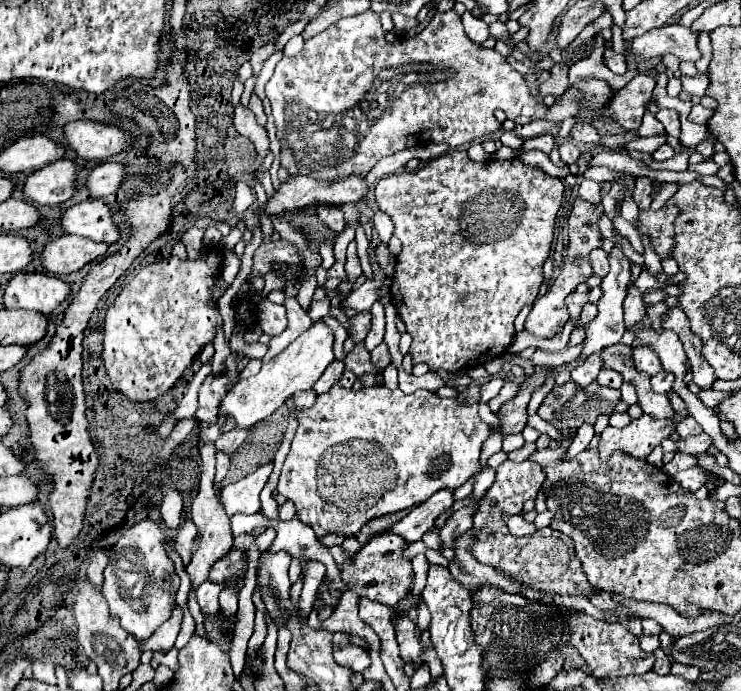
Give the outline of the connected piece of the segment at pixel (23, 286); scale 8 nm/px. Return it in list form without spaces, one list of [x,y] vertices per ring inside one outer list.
[[[16,273],[6,291],[4,305],[8,309],[26,309],[52,313],[70,295],[70,285],[48,273]]]

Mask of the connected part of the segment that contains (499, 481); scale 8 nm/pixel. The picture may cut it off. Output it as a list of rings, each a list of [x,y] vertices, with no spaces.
[[[504,461],[496,469],[496,479],[492,487],[486,491],[486,495],[480,499],[478,509],[472,515],[472,529],[476,529],[476,543],[472,547],[472,553],[478,561],[502,571],[504,575],[518,579],[520,585],[528,585],[534,591],[554,591],[558,595],[586,595],[594,591],[592,585],[586,583],[586,577],[582,573],[582,565],[576,561],[574,543],[570,537],[546,527],[536,531],[528,537],[514,537],[506,529],[506,523],[502,515],[506,512],[522,510],[527,500],[535,499],[540,491],[540,483],[544,483],[546,471],[534,463],[534,461]]]

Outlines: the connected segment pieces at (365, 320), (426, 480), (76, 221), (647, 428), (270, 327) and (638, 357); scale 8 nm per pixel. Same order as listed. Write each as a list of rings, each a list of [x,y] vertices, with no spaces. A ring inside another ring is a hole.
[[[362,311],[362,313],[358,313],[354,319],[350,319],[352,321],[352,327],[354,327],[354,331],[352,331],[352,339],[356,341],[356,343],[360,343],[360,341],[364,341],[366,339],[366,335],[368,335],[368,331],[370,331],[370,325],[372,325],[372,313],[370,311]]]
[[[336,383],[328,393],[318,395],[310,409],[298,411],[296,421],[298,425],[280,473],[278,493],[294,503],[298,519],[310,525],[318,537],[326,533],[358,537],[362,527],[374,517],[412,509],[440,489],[458,489],[478,473],[480,449],[490,433],[488,425],[478,417],[476,405],[442,399],[430,391],[404,395],[400,389],[390,391],[384,385],[352,391]],[[342,441],[374,441],[374,445],[382,445],[382,449],[394,457],[394,465],[398,465],[398,485],[394,485],[374,509],[366,509],[366,513],[334,509],[334,505],[326,505],[326,501],[318,497],[318,489],[314,489],[318,457],[322,457],[330,445],[342,445]]]
[[[102,199],[84,201],[70,207],[62,215],[62,229],[70,235],[82,235],[92,241],[116,243],[120,239],[120,227],[112,217],[110,205]]]
[[[676,413],[676,421],[662,421],[650,415],[642,415],[624,429],[606,427],[600,435],[598,455],[602,461],[608,461],[614,451],[622,451],[634,459],[646,459],[652,453],[654,445],[660,445],[664,439],[668,439],[678,421],[684,417],[686,415]]]
[[[267,298],[258,305],[258,327],[266,335],[278,335],[286,329],[286,309]]]
[[[640,345],[632,349],[632,357],[634,357],[634,365],[638,371],[642,373],[650,373],[656,375],[658,371],[662,371],[662,363],[658,361],[658,355],[654,353],[652,347],[648,345]]]

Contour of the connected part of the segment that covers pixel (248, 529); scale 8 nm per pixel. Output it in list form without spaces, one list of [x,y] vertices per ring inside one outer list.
[[[256,513],[256,515],[232,515],[232,533],[234,533],[234,537],[240,533],[250,535],[256,525],[266,525],[264,521],[266,521],[266,517],[262,517],[260,513]]]

